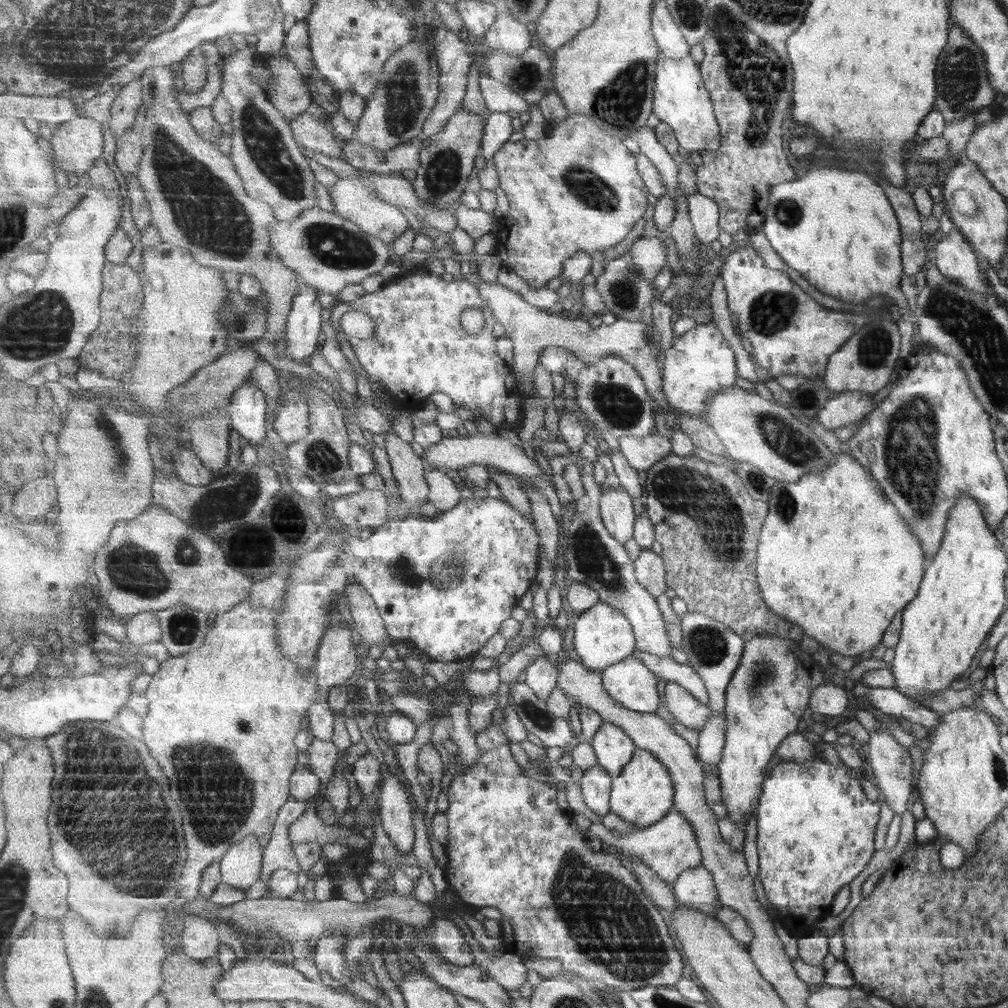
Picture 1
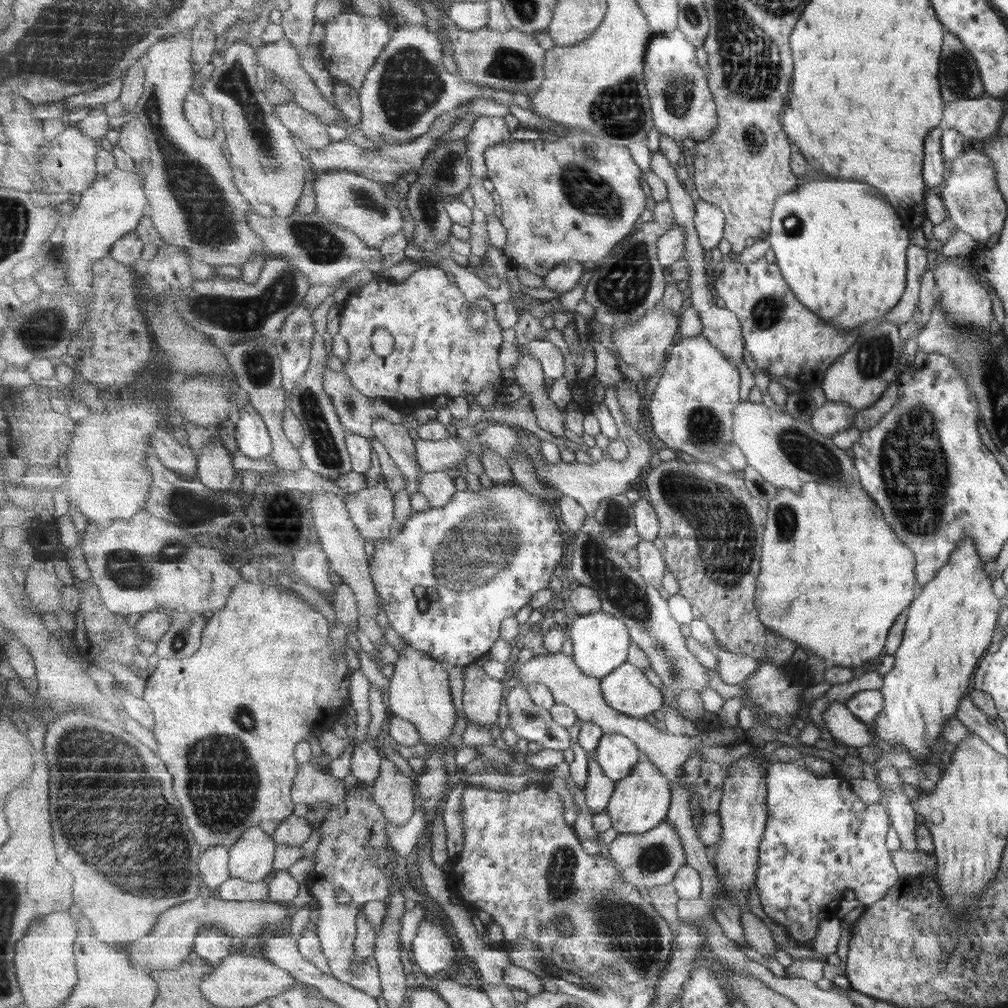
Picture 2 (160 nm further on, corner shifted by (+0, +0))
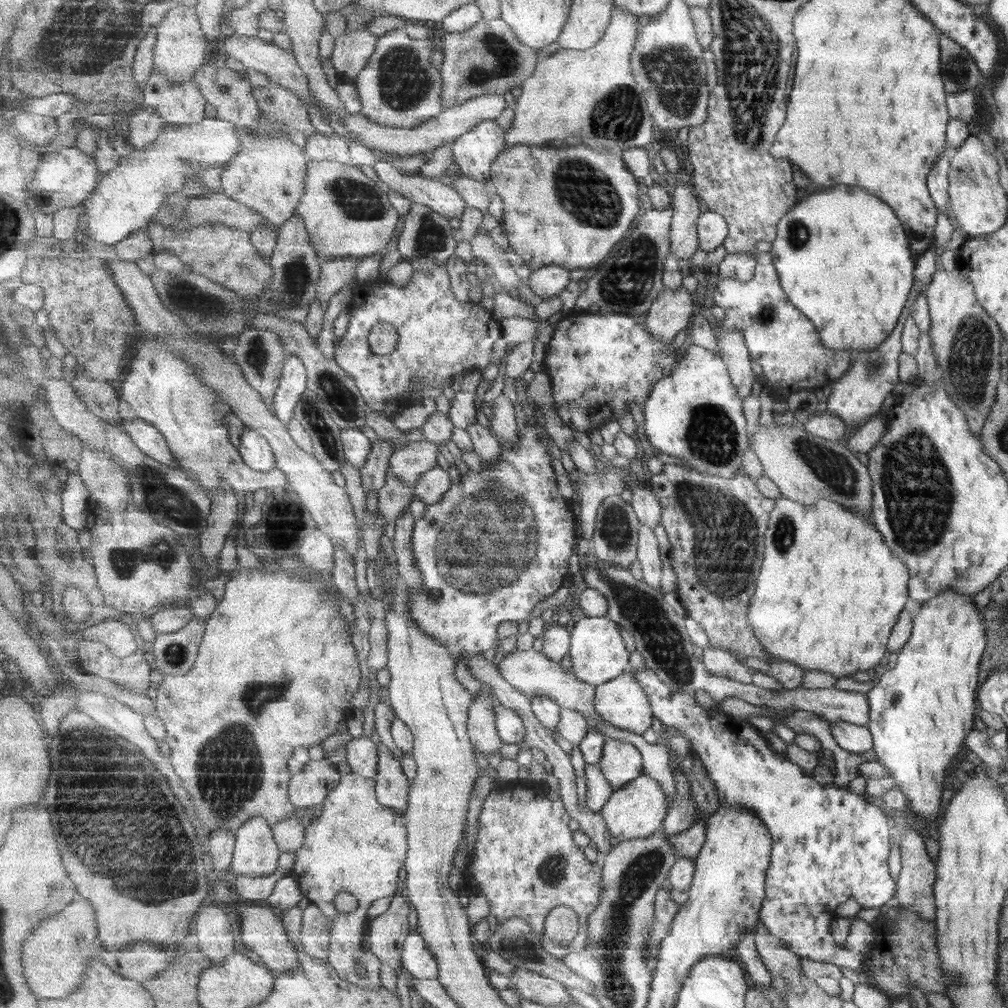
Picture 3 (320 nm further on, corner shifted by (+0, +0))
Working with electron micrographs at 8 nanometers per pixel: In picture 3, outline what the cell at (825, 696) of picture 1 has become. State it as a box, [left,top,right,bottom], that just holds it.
[830,720,872,754]

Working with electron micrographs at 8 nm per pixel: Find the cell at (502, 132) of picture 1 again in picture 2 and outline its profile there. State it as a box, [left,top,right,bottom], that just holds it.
[466,116,511,179]

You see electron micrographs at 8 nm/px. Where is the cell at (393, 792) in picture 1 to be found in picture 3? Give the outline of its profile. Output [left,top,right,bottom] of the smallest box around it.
[375,741,412,817]

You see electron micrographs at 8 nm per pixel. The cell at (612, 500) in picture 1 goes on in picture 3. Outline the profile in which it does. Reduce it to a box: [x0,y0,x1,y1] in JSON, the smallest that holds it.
[592,495,642,569]

